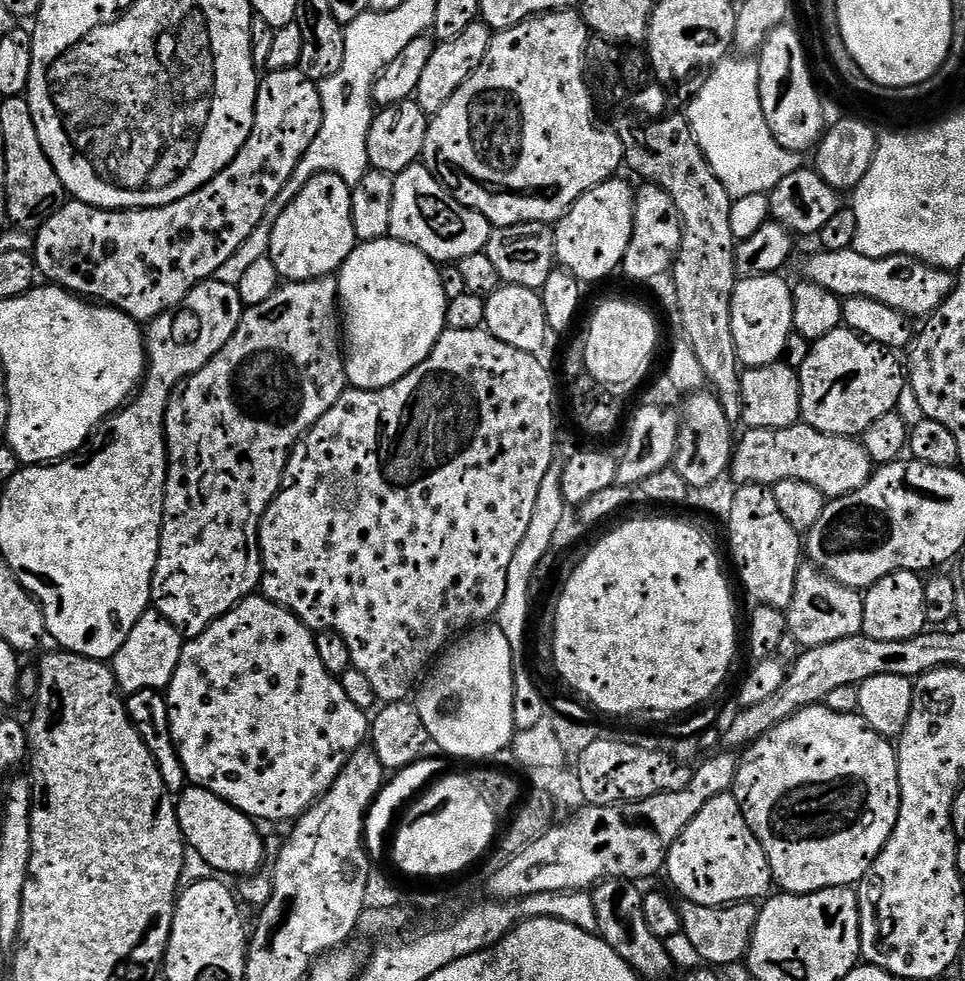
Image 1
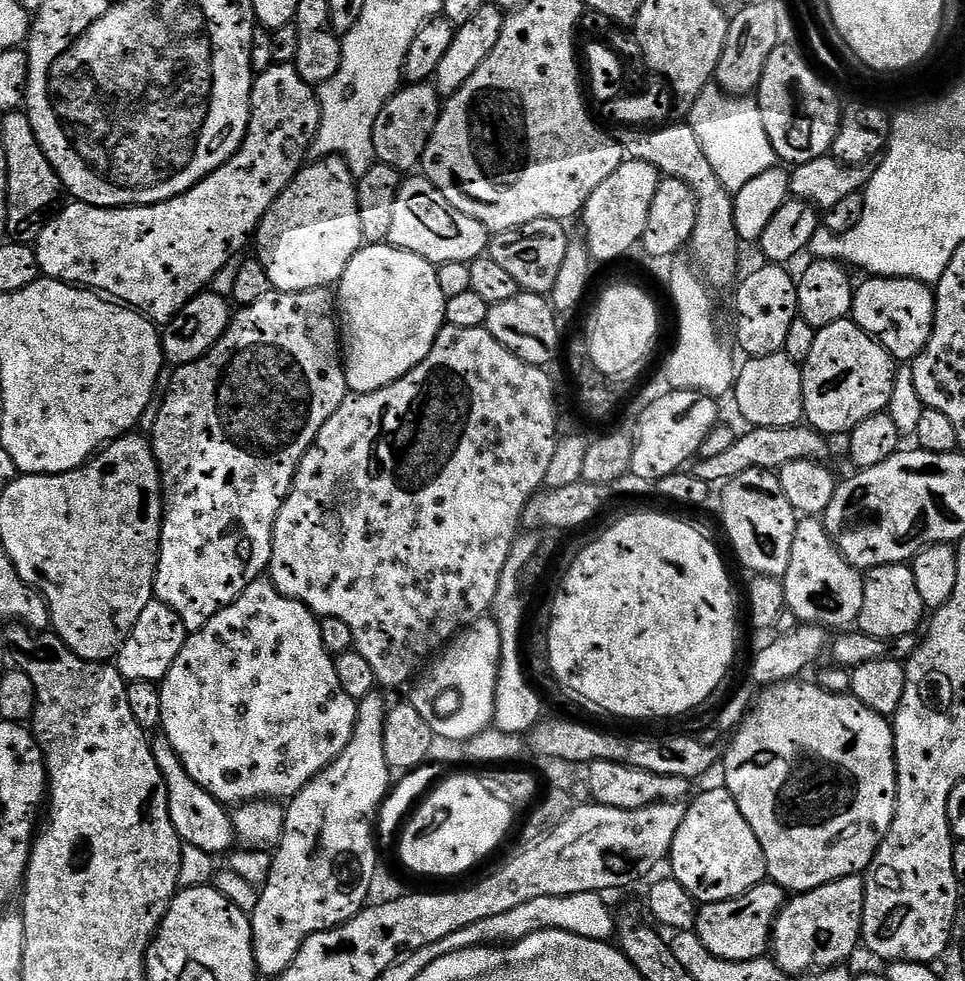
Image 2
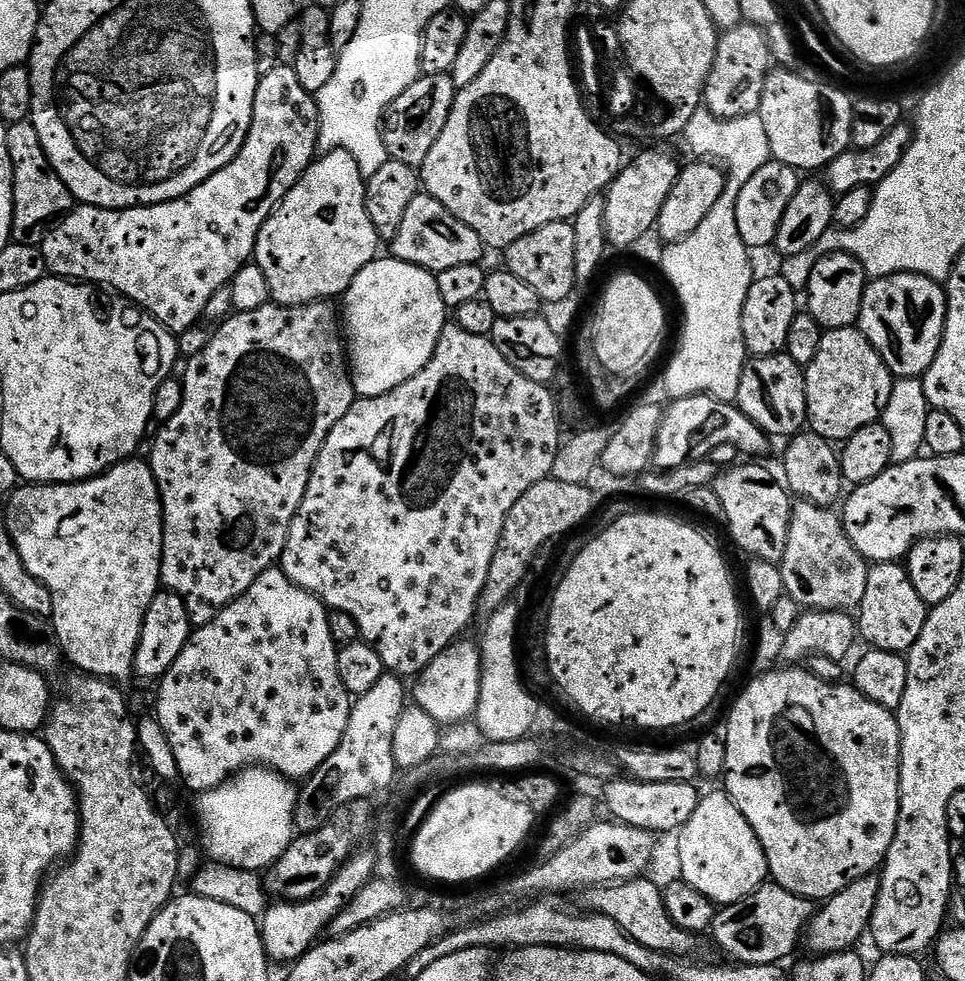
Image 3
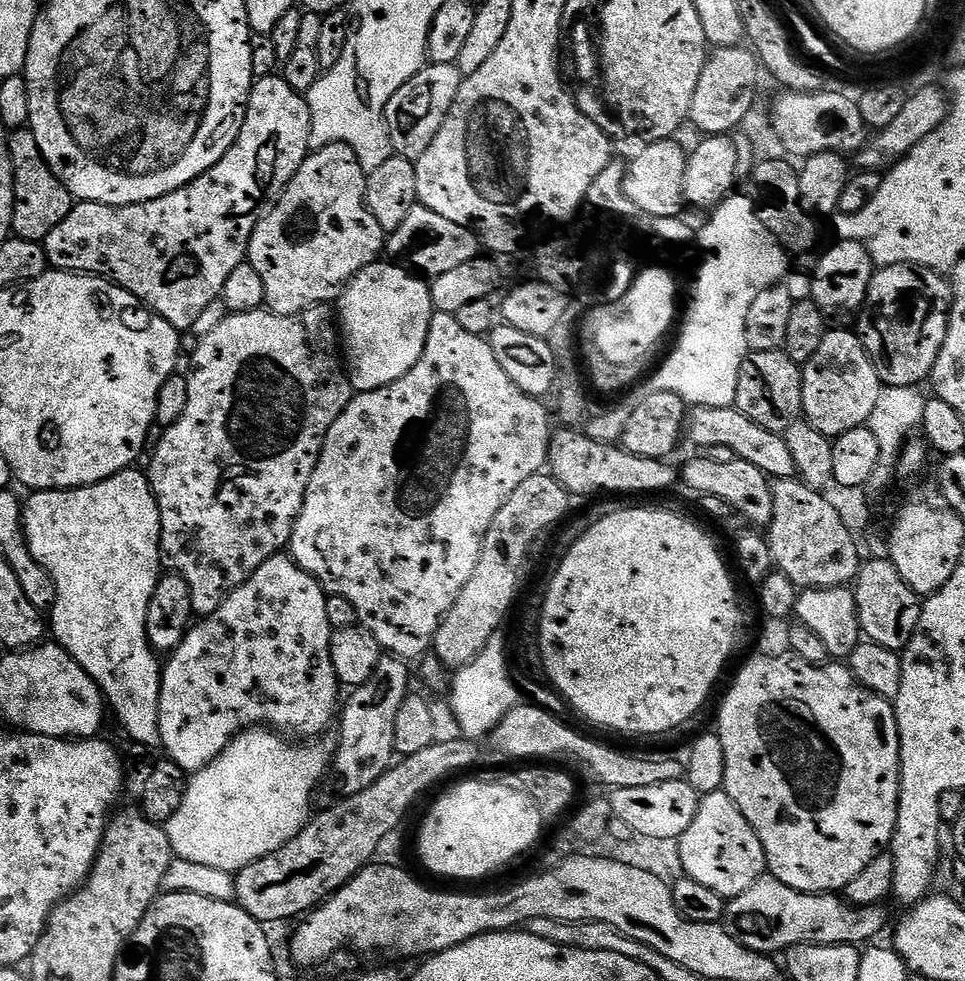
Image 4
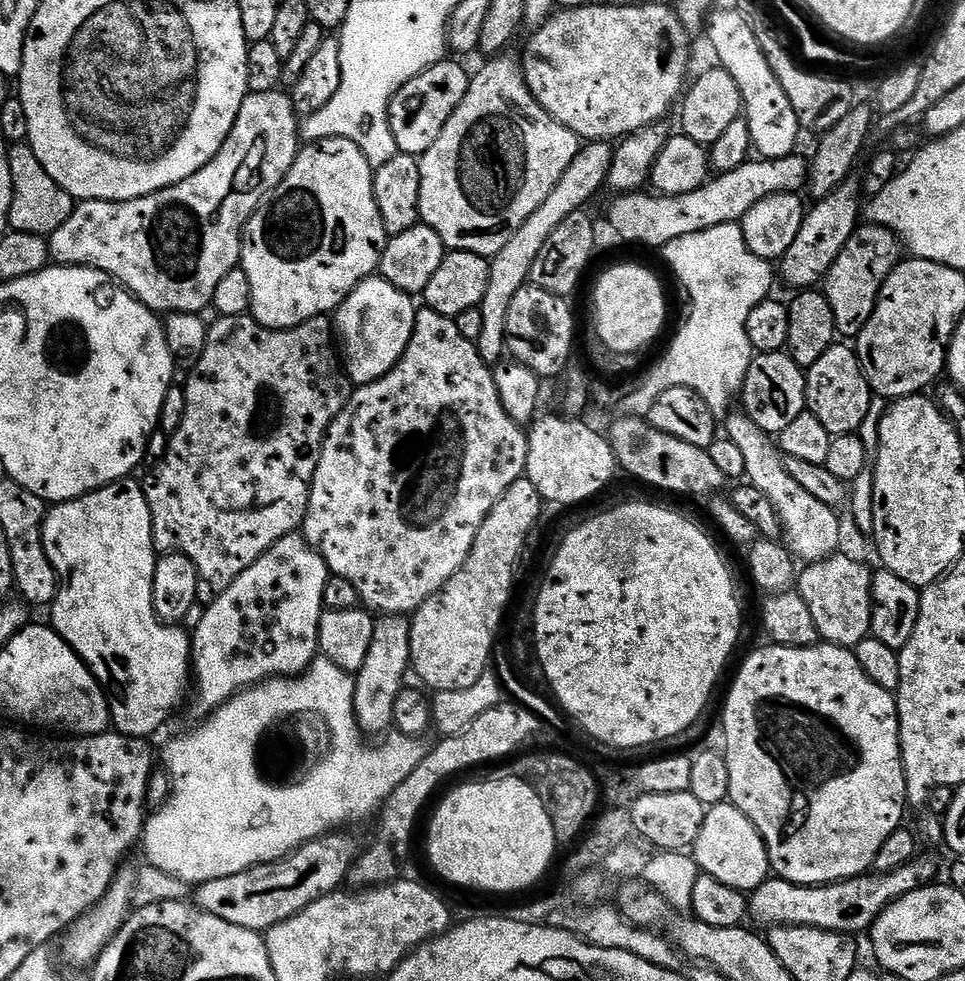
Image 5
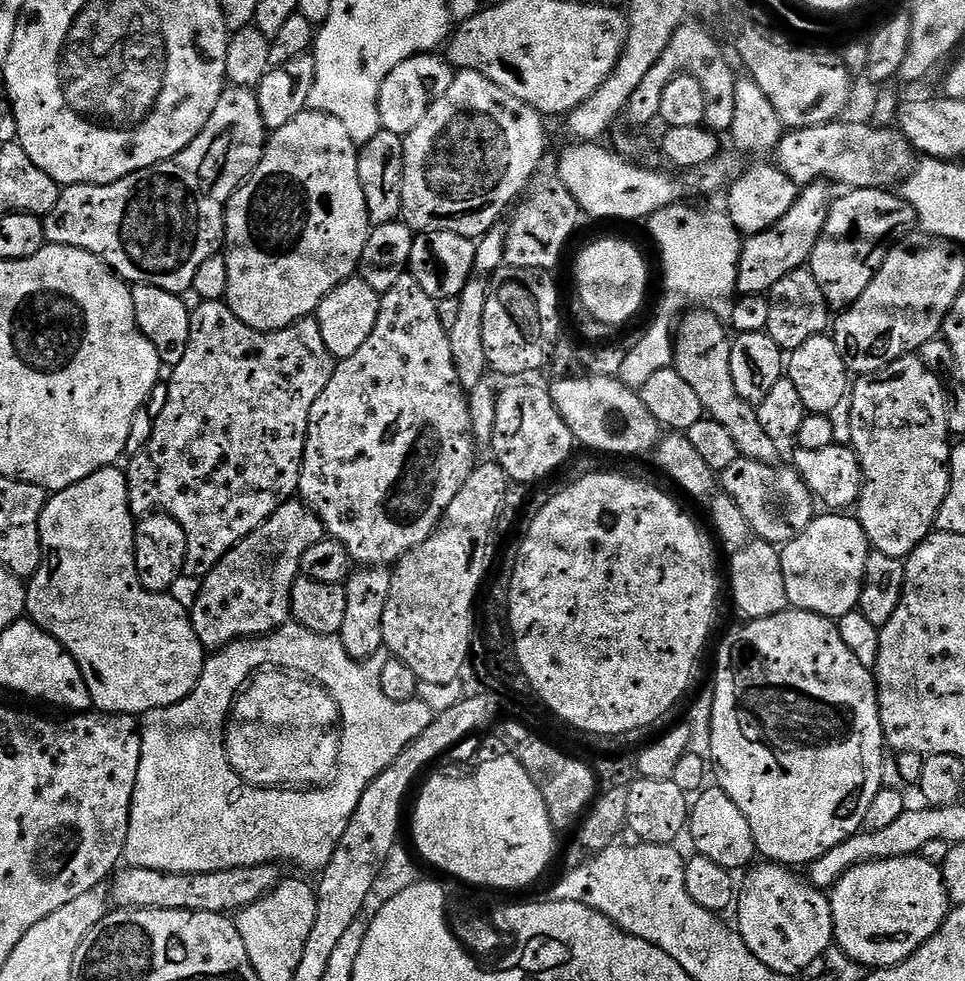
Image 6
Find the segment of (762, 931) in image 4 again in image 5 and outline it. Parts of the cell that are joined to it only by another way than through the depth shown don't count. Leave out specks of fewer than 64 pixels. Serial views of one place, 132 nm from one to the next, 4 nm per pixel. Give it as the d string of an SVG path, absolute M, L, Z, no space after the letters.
M917 859L911 864L905 864L903 868L893 872L879 874L865 874L854 876L851 880L842 880L835 884L823 886L801 886L792 884L789 880L769 878L758 885L750 894L748 911L751 919L756 919L760 924L767 926L791 926L793 928L821 928L827 932L842 932L845 934L867 933L872 924L884 911L896 900L901 900L906 894L923 888L926 881L932 882L937 879L936 864L932 860L924 861Z

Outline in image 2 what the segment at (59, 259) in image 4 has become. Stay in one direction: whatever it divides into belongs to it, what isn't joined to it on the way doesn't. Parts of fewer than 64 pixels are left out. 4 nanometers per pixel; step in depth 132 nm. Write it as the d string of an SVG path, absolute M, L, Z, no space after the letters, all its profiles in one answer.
M295 63L277 64L259 73L252 81L252 113L248 133L235 154L189 192L163 200L161 204L99 208L93 204L65 203L64 209L42 230L35 250L41 273L49 280L61 280L95 290L113 301L143 312L153 324L163 326L208 284L255 237L256 227L266 210L286 190L296 173L305 167L308 147L320 128L320 97L317 89L298 74Z

